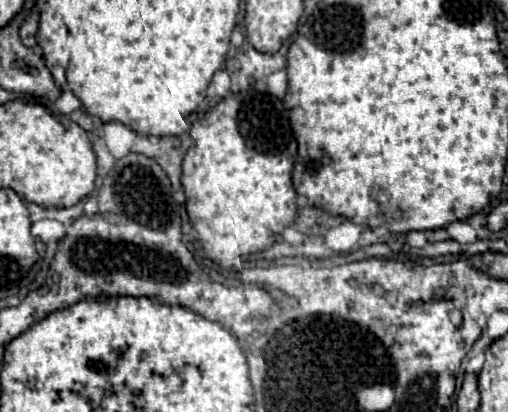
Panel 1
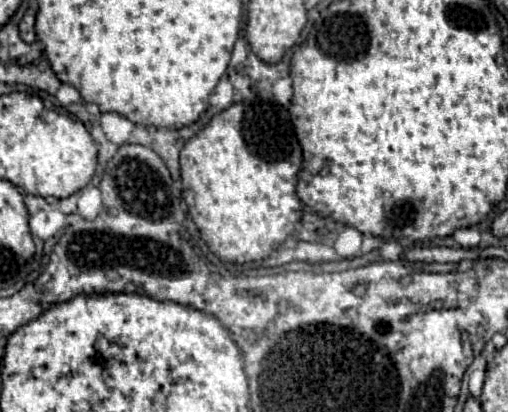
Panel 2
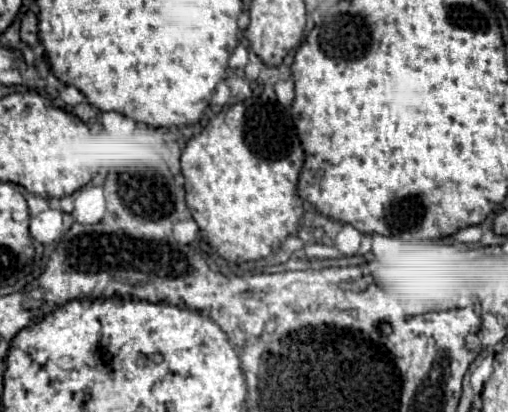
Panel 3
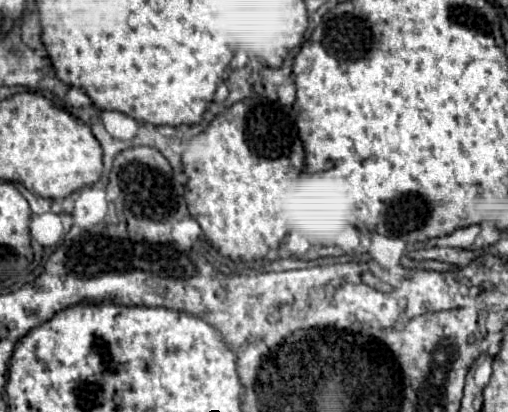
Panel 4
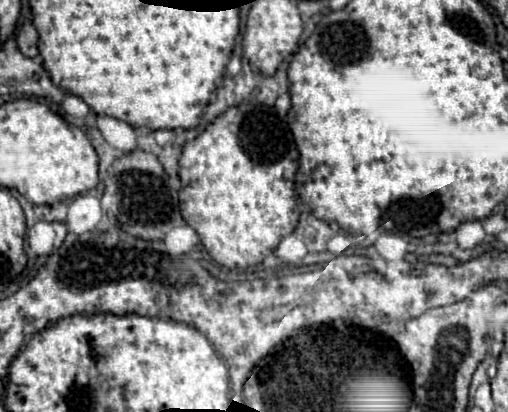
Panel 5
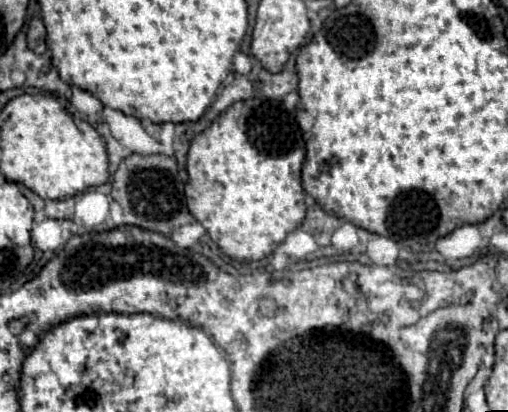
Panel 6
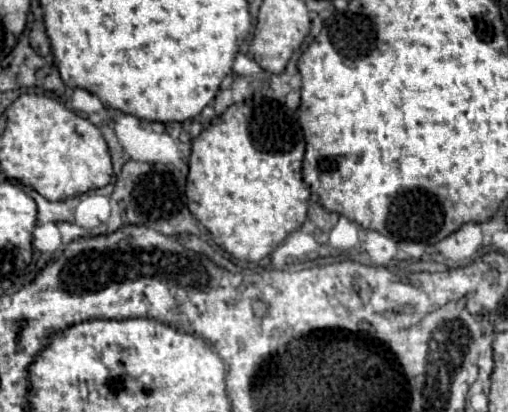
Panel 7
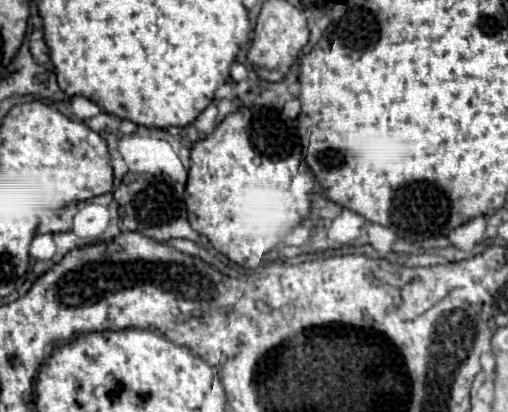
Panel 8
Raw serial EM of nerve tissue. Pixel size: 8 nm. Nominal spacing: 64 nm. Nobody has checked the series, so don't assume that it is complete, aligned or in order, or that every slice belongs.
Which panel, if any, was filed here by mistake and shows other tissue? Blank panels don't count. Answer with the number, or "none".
none

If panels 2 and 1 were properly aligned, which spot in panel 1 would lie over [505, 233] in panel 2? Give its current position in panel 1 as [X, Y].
[502, 225]

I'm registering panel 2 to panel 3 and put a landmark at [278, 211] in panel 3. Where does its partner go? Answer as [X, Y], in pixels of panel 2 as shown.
[278, 211]

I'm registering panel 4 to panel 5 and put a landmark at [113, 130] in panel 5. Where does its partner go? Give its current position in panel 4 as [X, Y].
[119, 124]

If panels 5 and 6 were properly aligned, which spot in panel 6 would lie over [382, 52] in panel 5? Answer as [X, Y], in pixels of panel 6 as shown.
[388, 46]

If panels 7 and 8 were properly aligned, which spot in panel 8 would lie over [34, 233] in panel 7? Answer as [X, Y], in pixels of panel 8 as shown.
[31, 240]

